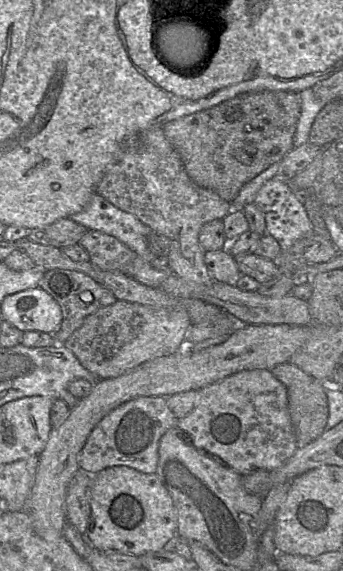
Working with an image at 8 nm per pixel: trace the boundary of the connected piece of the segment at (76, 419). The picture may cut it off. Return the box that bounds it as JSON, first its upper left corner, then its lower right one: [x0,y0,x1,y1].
[24,325,311,540]

